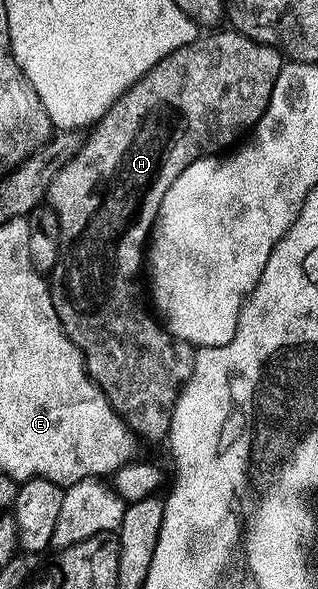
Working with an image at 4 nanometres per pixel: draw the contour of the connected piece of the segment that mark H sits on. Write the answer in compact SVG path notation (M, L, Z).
M230 27L224 29L224 33L211 31L208 32L211 33L208 37L206 35L196 37L193 43L183 45L177 51L173 51L165 59L158 61L146 75L139 78L138 81L134 81L95 122L90 132L84 136L83 145L80 149L52 175L52 182L49 183L45 198L46 204L50 205L51 210L57 215L57 223L59 224L57 236L61 250L61 265L62 268L67 268L68 301L67 306L62 306L59 321L63 324L67 338L83 353L83 361L87 364L87 373L94 379L100 391L107 396L107 401L115 408L115 412L123 418L123 422L129 426L132 433L140 438L148 437L151 441L159 441L162 437L164 440L170 434L171 412L175 409L179 393L185 388L187 380L191 377L191 372L195 366L196 350L186 341L172 337L153 316L152 310L145 300L145 285L144 282L143 285L139 282L139 272L142 269L144 272L145 269L145 246L148 244L151 230L155 227L155 220L159 218L159 208L165 199L165 191L169 191L173 179L177 179L177 175L181 175L181 171L185 171L185 167L189 167L200 157L218 154L220 151L234 146L240 140L238 137L243 132L246 134L248 131L254 130L255 125L261 119L261 115L267 110L267 104L273 95L273 83L277 83L277 75L285 63L283 54L278 53L273 47L257 43L253 39L235 32Z

